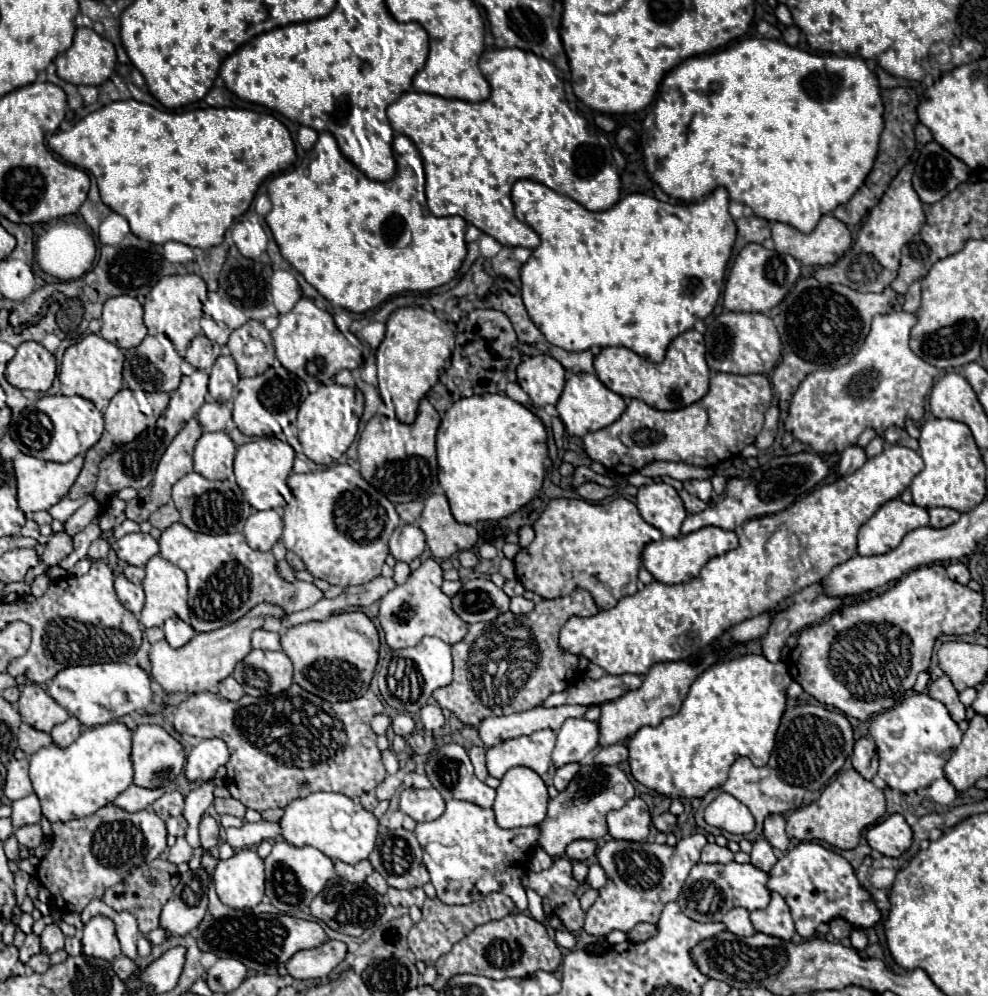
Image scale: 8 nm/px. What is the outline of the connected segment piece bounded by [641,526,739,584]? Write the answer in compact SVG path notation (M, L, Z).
M707 526L701 528L697 532L691 532L687 536L679 536L679 538L663 538L659 542L649 542L643 552L641 552L641 560L643 566L653 574L655 580L663 582L663 584L681 584L681 582L689 582L695 576L699 576L699 570L715 556L721 556L733 548L737 548L737 534L735 532L727 532L715 526Z

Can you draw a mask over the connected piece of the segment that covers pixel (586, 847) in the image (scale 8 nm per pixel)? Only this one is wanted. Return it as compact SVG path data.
M575 840L575 842L571 842L571 844L565 848L565 856L567 856L569 860L579 860L579 862L583 862L583 860L593 858L593 856L595 856L595 850L597 850L597 846L595 846L593 840Z

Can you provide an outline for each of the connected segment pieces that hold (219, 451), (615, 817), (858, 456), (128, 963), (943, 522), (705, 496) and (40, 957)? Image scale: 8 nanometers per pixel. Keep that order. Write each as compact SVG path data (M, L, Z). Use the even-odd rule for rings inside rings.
M203 432L193 452L193 468L209 480L227 480L233 474L237 446L225 432Z
M633 796L623 808L607 814L607 826L611 838L645 842L651 828L649 808L639 796Z
M853 444L853 446L847 446L843 452L841 452L841 460L837 464L839 468L839 476L847 476L847 474L853 474L857 468L861 468L863 464L867 462L867 456L865 456L865 448Z
M121 956L121 958L115 958L113 962L113 970L115 970L115 974L121 978L121 980L125 980L125 978L129 978L133 972L135 972L135 962L133 960L129 960L129 958L125 958L125 956Z
M931 508L929 514L931 514L929 526L933 526L933 528L945 528L945 526L957 522L961 516L961 512L953 510L953 508Z
M685 480L683 482L685 490L697 498L701 498L703 502L709 502L713 496L713 486L709 480Z
M35 954L31 960L29 960L29 966L33 972L45 972L51 964L49 964L49 956L47 954Z

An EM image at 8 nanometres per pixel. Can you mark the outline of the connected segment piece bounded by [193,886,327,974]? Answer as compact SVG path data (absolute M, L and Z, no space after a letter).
M209 888L209 910L205 920L197 926L197 930L193 930L193 936L199 942L199 948L203 952L215 952L219 958L235 958L239 962L243 962L249 970L261 972L261 974L275 974L279 964L285 964L295 952L299 950L307 950L307 948L317 948L327 940L325 930L321 928L319 922L313 920L301 920L301 918L293 918L287 914L253 914L251 910L233 910L229 906L225 906L217 894L215 888Z

